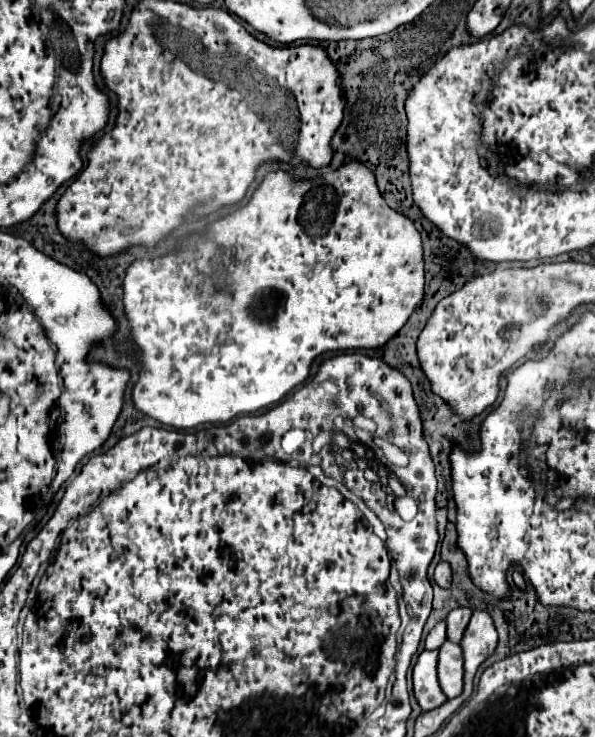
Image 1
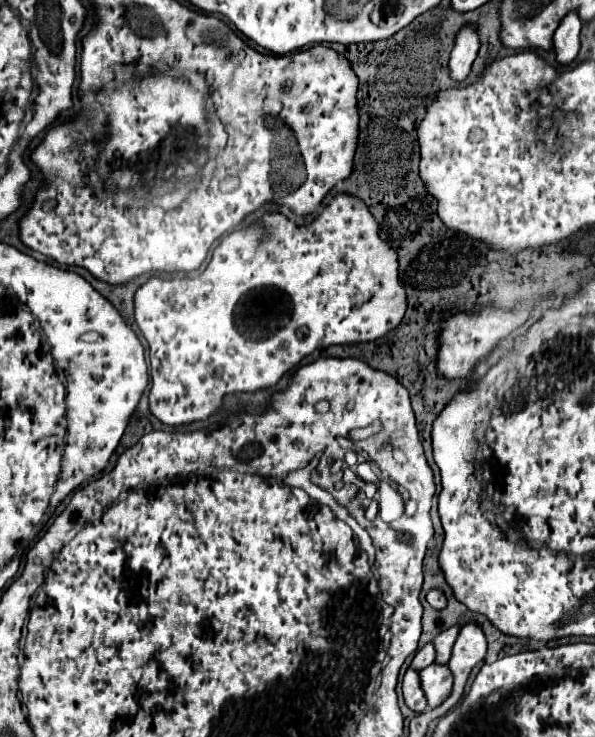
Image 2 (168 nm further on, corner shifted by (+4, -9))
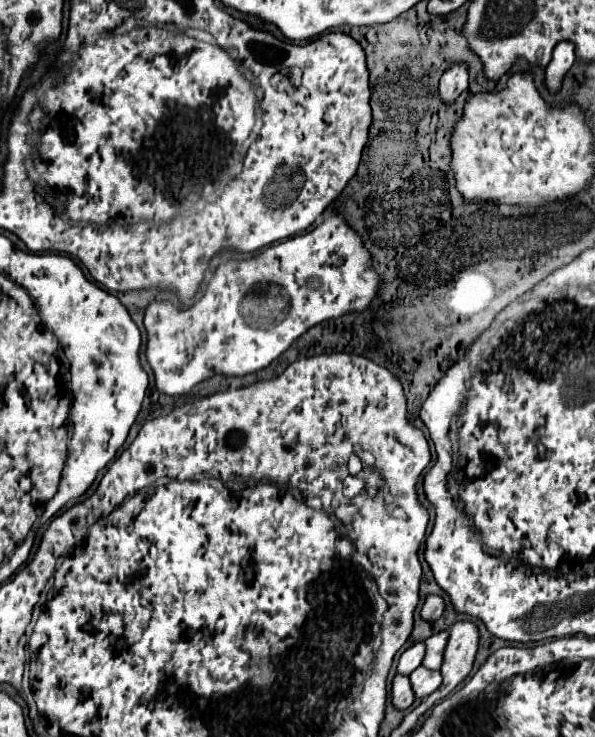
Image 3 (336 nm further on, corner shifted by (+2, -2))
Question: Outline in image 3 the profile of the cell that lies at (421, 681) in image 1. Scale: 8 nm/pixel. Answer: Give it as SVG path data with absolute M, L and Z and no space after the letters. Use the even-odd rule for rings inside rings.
M396 675L392 681L392 703L398 709L408 709L414 703L414 693L408 675Z

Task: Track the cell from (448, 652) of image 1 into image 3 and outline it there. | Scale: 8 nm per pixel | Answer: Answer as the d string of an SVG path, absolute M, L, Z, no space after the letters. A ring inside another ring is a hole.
M418 667L416 671L410 673L410 683L412 683L414 695L418 699L424 699L426 695L430 695L432 691L436 691L442 685L442 675L440 675L440 671Z

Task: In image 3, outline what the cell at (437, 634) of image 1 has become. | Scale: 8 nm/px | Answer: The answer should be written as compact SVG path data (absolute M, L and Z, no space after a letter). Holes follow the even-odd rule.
M414 643L414 645L410 645L410 647L402 653L402 657L400 657L400 661L398 661L398 673L410 675L416 667L420 667L420 665L422 665L422 659L424 659L424 651L426 651L426 645L424 645L424 643Z

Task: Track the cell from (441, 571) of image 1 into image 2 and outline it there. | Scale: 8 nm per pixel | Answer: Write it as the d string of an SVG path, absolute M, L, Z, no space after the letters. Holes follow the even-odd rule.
M436 588L426 594L426 600L428 600L428 604L430 604L434 610L444 610L444 608L446 608L446 596L444 596L440 590L436 590Z

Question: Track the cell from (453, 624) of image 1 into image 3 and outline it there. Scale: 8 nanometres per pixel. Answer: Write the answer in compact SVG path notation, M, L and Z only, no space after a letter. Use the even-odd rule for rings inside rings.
M440 631L432 637L428 637L426 643L426 657L424 657L424 667L428 669L440 669L442 667L442 659L444 659L444 649L448 643L448 631Z

